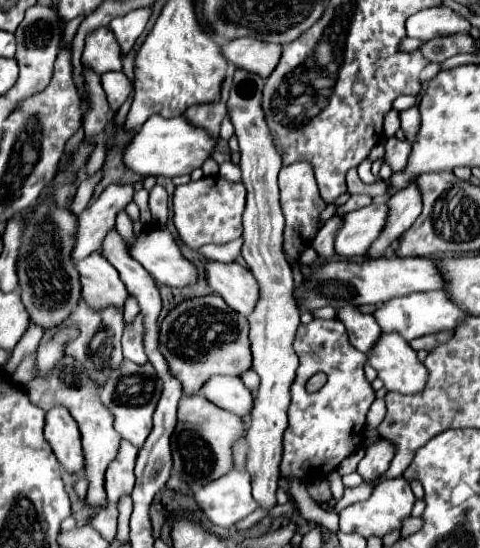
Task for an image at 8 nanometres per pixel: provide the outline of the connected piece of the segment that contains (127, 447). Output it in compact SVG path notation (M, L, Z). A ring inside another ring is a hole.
M126 441L120 443L118 457L106 469L106 495L108 503L118 505L124 495L132 493L134 487L134 459L138 449Z

